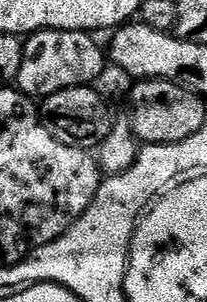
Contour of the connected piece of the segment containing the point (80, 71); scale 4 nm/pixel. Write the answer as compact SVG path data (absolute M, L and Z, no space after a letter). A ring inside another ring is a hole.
M55 28L33 33L22 45L22 61L16 81L18 91L31 98L45 98L60 90L93 85L104 76L106 64L108 65L103 45L101 48L94 39L89 32Z

